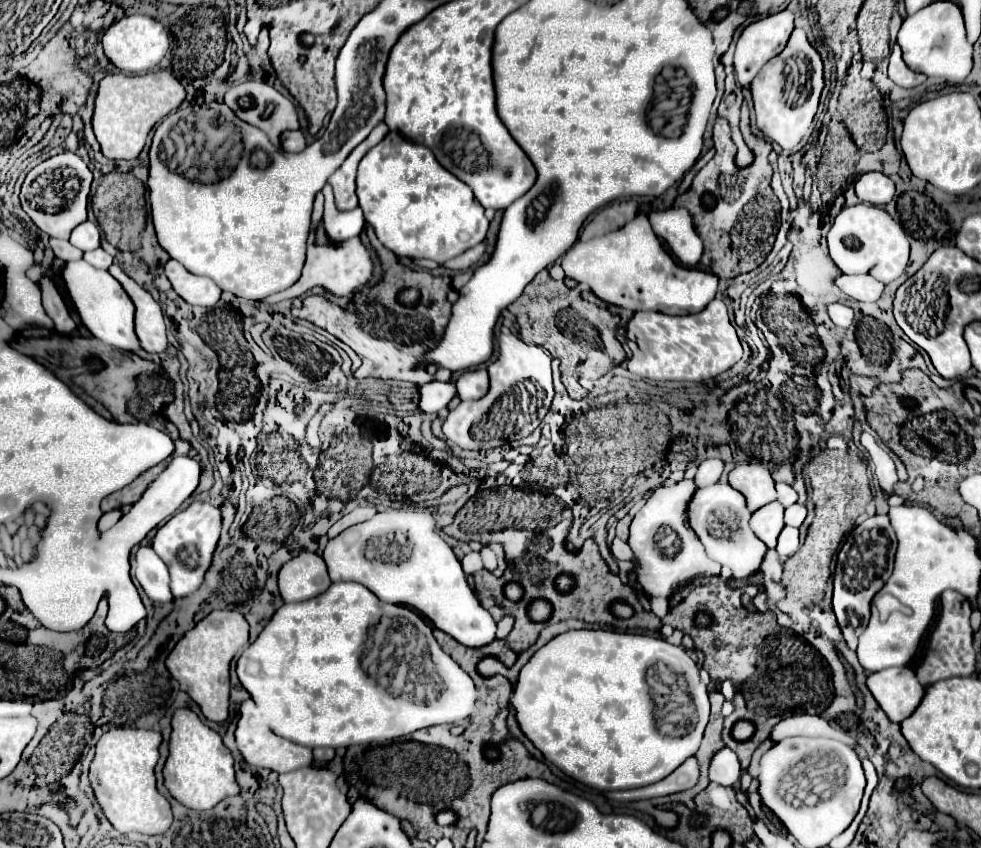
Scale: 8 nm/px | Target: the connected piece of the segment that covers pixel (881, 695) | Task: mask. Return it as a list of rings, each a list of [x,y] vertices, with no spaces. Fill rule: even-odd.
[[[915,655],[904,668],[886,668],[868,674],[866,678],[868,690],[892,722],[902,722],[908,718],[924,696],[924,688],[920,686],[914,670],[908,668]]]

